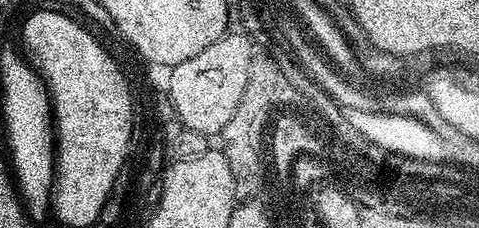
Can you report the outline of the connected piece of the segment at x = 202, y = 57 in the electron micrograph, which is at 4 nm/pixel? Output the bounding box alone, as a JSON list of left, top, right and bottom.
[169,32,255,136]

